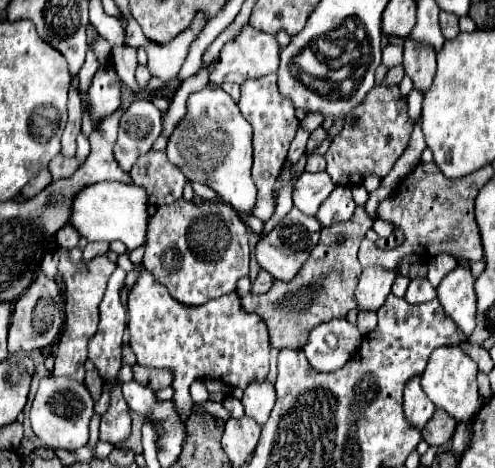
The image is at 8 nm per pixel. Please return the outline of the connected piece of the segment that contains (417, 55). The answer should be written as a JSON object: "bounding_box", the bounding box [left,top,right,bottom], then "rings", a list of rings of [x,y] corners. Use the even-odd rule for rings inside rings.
{"bounding_box":[403,41,435,95],"rings":[[[407,41],[405,55],[403,55],[403,69],[405,69],[405,75],[411,77],[413,87],[419,89],[423,95],[427,95],[435,75],[433,51],[429,51],[429,47],[409,47],[409,41]]]}

